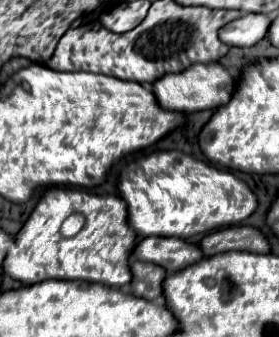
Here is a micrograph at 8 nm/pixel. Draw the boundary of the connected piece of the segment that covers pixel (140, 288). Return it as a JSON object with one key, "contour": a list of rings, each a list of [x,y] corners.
{"contour":[[[129,259],[129,267],[131,267],[129,283],[131,293],[147,301],[161,299],[161,279],[167,275],[165,269],[159,269],[153,263],[143,263],[137,259]]]}

